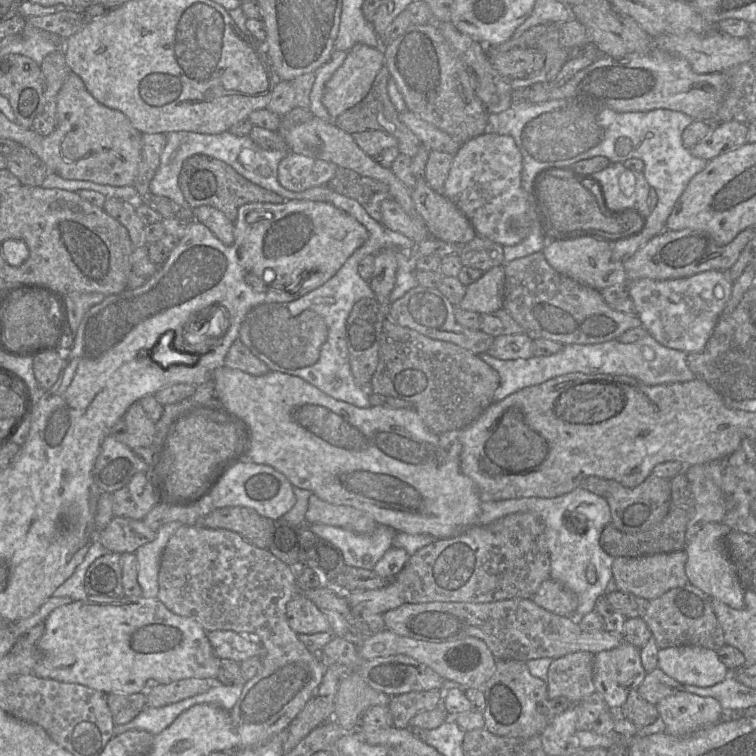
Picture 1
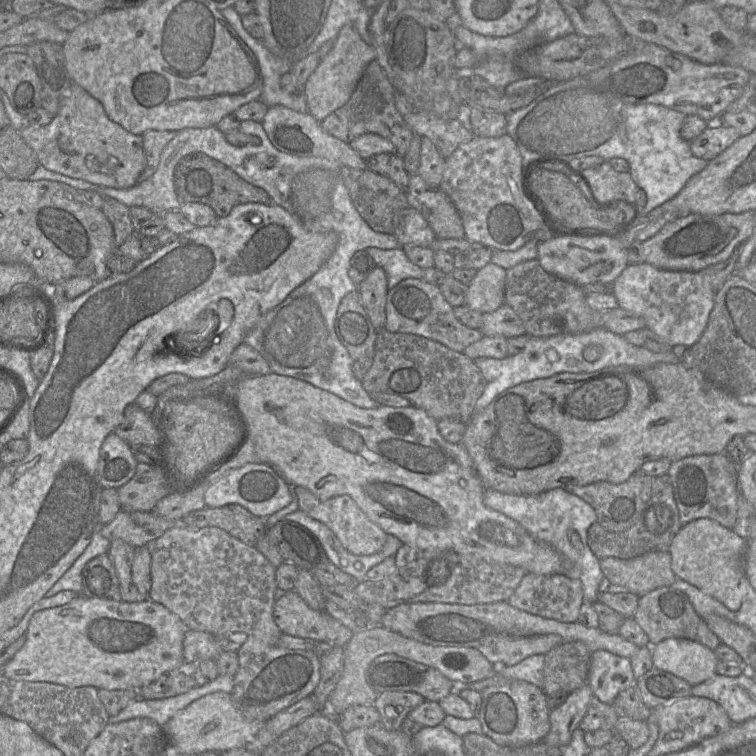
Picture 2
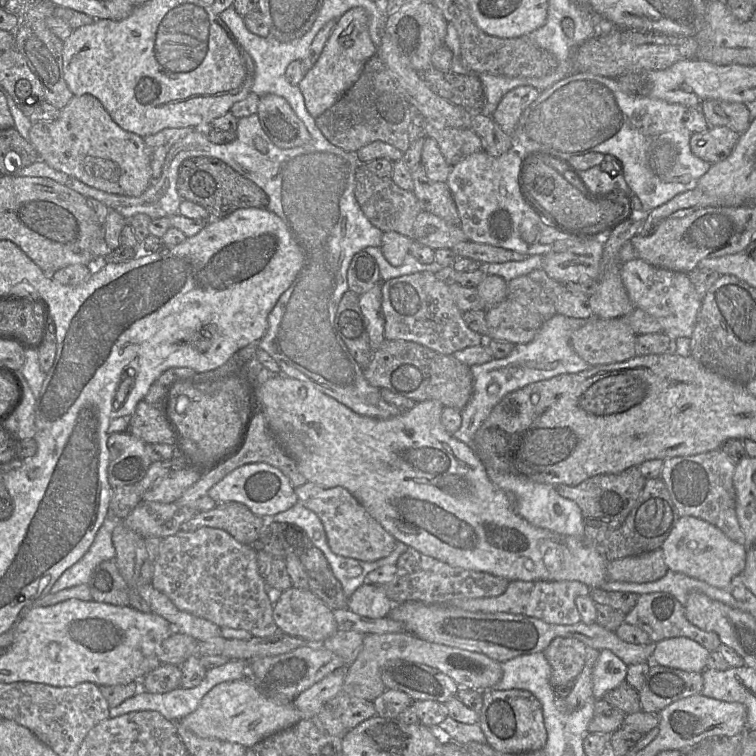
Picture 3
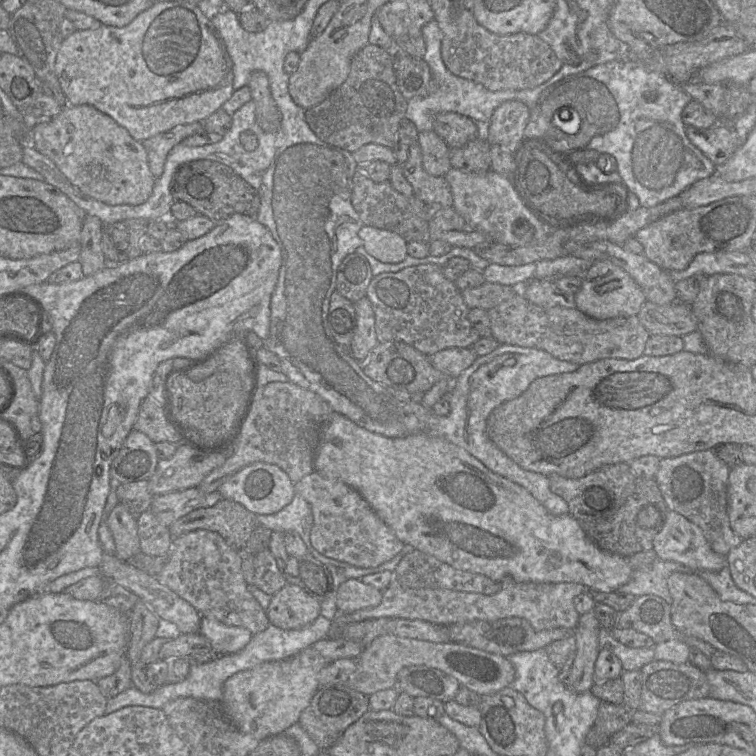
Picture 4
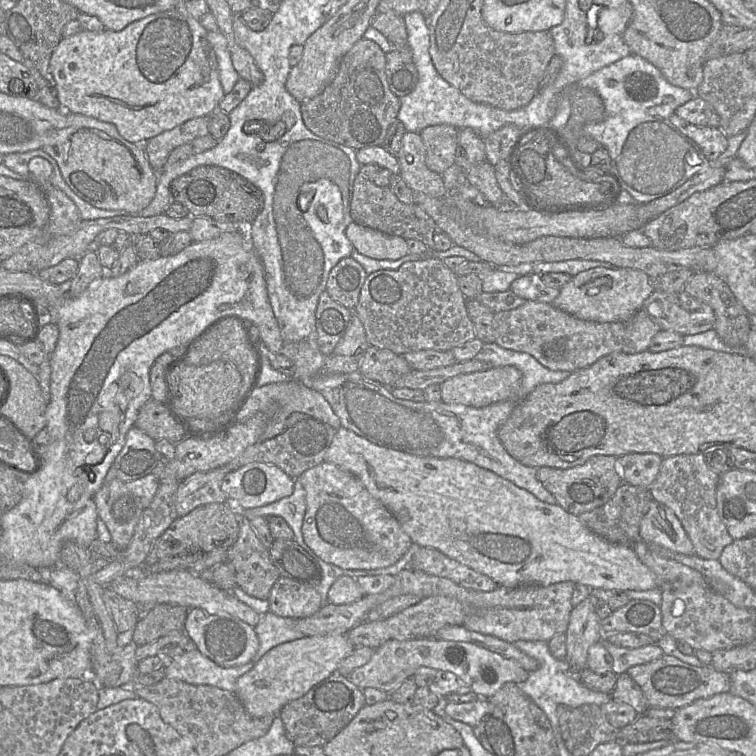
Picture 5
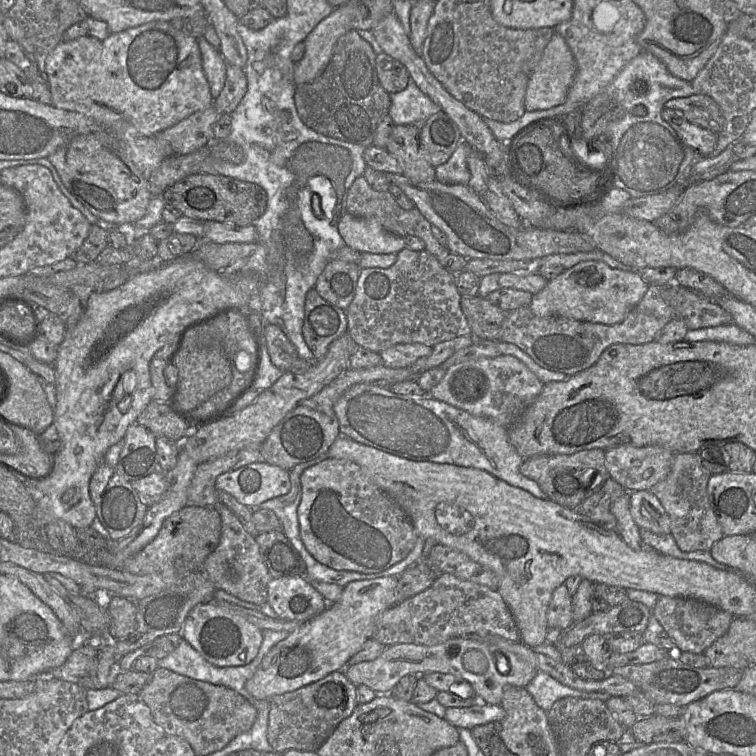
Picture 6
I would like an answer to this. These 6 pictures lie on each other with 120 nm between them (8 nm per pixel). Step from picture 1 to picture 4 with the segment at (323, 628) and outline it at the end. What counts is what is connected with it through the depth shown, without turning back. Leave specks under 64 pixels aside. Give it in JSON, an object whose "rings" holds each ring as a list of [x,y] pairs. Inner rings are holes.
{"rings":[[[287,583],[272,599],[266,611],[270,624],[283,630],[301,629],[320,616],[320,601],[298,585]]]}

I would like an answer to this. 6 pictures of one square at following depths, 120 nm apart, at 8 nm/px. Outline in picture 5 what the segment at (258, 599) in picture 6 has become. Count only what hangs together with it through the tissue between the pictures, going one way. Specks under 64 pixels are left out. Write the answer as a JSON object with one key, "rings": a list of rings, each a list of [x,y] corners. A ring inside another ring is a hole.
{"rings":[[[239,510],[239,534],[227,551],[227,561],[235,569],[237,585],[248,595],[268,599],[280,575],[273,565],[269,550],[261,543],[250,520]]]}

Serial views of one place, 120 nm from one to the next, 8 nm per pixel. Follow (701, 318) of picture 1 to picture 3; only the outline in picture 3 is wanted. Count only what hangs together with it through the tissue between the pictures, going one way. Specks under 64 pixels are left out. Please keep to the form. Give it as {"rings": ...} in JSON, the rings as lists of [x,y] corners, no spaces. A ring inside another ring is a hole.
{"rings":[[[636,258],[623,264],[621,277],[634,307],[653,316],[661,324],[663,333],[675,340],[692,336],[701,299],[687,273],[656,267]]]}

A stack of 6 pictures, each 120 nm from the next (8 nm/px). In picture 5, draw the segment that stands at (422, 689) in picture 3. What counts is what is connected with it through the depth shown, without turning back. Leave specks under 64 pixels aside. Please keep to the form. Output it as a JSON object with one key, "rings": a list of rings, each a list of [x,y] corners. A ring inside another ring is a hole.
{"rings":[[[420,667],[412,677],[417,687],[428,688],[440,697],[445,697],[450,693],[466,693],[472,691],[462,684],[454,673],[448,671]]]}

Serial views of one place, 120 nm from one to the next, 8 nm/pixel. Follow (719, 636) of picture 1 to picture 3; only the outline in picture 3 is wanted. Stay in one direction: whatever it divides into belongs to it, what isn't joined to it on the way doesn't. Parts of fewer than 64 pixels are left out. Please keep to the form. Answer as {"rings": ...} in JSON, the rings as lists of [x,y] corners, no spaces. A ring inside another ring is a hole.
{"rings":[[[666,592],[639,595],[636,605],[625,614],[624,622],[645,631],[650,637],[651,643],[672,637],[687,637],[706,648],[709,652],[715,651],[721,644],[715,633],[701,630],[690,623],[685,616],[684,606],[674,596]]]}

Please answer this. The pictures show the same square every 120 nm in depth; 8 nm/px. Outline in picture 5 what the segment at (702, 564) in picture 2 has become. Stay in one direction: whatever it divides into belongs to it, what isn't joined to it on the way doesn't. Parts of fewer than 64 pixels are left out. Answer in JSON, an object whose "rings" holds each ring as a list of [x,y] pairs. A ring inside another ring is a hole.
{"rings":[[[651,500],[640,522],[640,538],[685,555],[694,555],[694,547],[681,522],[666,505]]]}

